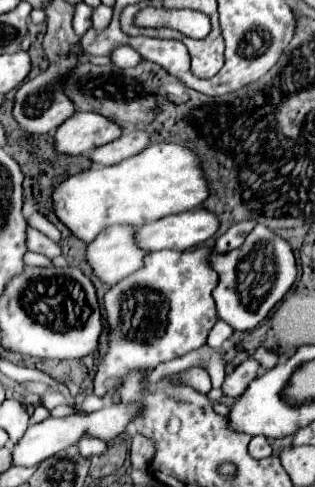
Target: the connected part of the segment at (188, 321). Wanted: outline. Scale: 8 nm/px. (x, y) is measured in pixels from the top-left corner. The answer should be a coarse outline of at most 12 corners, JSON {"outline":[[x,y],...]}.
{"outline":[[212,246],[160,250],[102,300],[94,394],[206,344]]}

